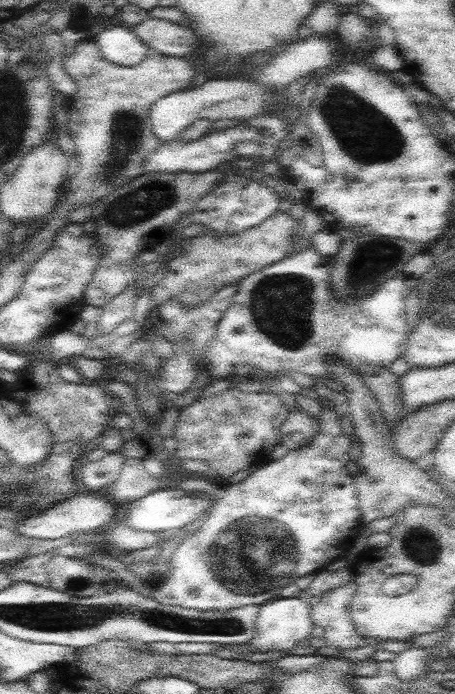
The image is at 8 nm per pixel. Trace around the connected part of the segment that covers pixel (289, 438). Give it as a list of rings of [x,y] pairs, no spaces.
[[[299,411],[288,413],[280,426],[280,444],[293,451],[309,444],[318,431],[318,419],[309,417]]]

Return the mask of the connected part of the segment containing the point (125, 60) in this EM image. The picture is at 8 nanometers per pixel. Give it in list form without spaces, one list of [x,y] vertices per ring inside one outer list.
[[[123,24],[104,28],[91,38],[98,44],[105,60],[121,66],[132,67],[139,64],[149,50],[135,34],[134,29]]]

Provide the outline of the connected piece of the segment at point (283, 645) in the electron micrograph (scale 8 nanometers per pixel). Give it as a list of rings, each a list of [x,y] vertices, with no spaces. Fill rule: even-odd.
[[[278,597],[260,606],[255,621],[255,632],[252,639],[244,642],[252,652],[269,652],[269,650],[291,650],[299,640],[308,640],[309,632],[315,625],[311,620],[310,604],[299,597]]]

